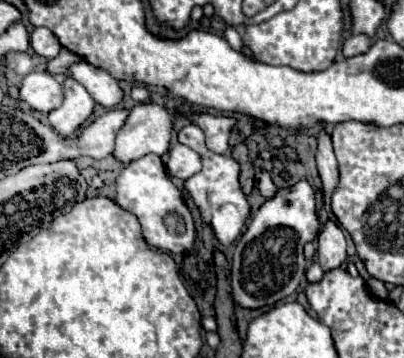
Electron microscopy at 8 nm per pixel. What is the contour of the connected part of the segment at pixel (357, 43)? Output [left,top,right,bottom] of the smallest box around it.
[343,33,371,57]

